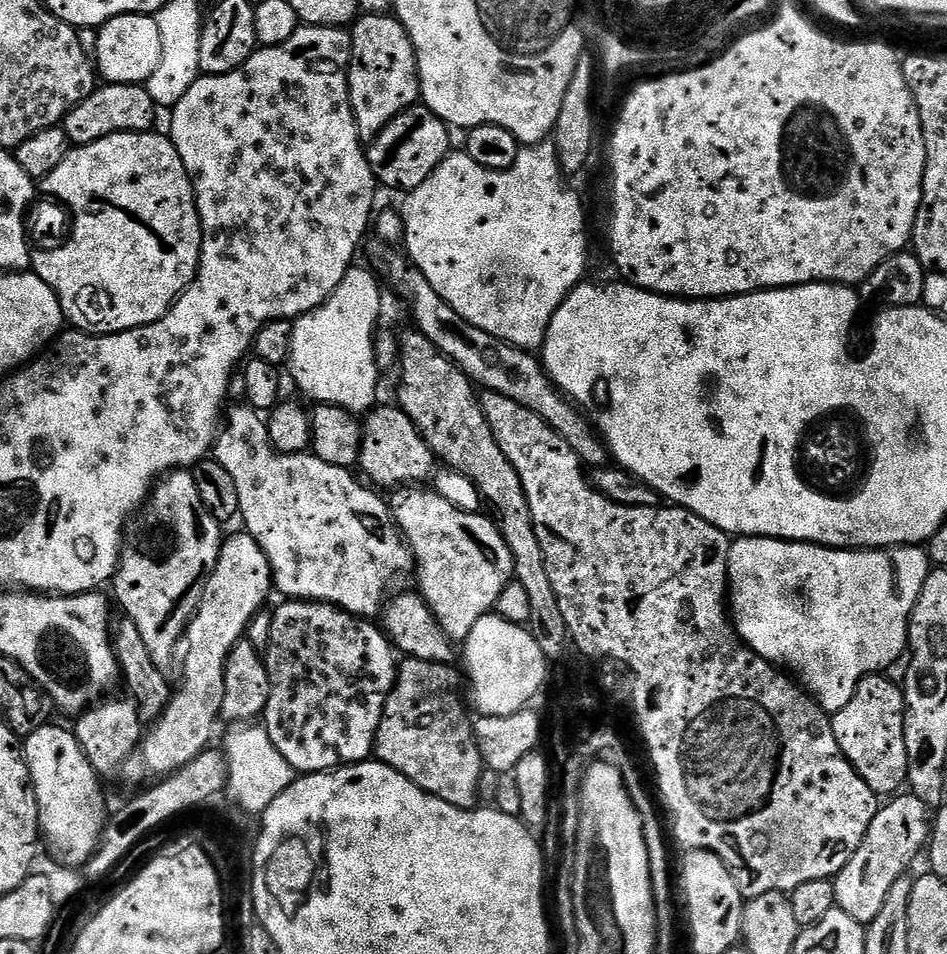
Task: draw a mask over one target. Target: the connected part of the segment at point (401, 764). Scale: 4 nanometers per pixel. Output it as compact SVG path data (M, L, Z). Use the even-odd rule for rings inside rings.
M411 658L405 659L399 665L396 685L392 687L392 693L388 696L382 722L378 726L374 756L380 763L389 764L391 768L398 770L398 774L410 778L410 782L414 782L434 798L442 798L442 802L450 802L450 806L455 808L472 810L477 807L480 800L478 778L485 770L484 759L480 757L472 733L469 709L466 704L464 709L464 704L456 693L456 687L459 684L461 687L462 676L457 669L457 673L454 669L455 667L446 664L422 662Z

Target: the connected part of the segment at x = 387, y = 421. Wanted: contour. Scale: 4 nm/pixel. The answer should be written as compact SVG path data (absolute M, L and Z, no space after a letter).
M376 406L363 417L358 468L373 480L371 483L377 489L395 490L401 486L423 485L424 479L431 474L432 467L437 467L437 464L438 461L433 456L430 446L414 426L414 422L410 422L403 408Z

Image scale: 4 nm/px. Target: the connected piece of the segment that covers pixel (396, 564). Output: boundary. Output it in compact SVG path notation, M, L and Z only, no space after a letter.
M247 406L233 407L233 412L228 416L228 429L221 431L216 437L214 445L214 458L222 466L226 466L226 471L230 473L230 478L234 478L234 486L238 486L238 506L240 507L239 519L244 520L242 524L243 531L262 546L266 558L270 562L272 571L272 582L277 593L281 592L281 597L289 600L317 600L323 604L332 604L336 608L346 610L351 616L361 618L376 618L381 615L382 609L386 603L386 597L389 595L388 587L392 584L392 579L399 572L411 573L414 568L414 557L396 526L396 519L392 516L392 509L389 501L384 500L379 491L371 487L363 488L358 481L351 475L353 474L347 468L330 466L330 462L322 462L314 454L293 454L290 452L278 452L272 446L272 440L268 436L268 425L265 417L254 408Z

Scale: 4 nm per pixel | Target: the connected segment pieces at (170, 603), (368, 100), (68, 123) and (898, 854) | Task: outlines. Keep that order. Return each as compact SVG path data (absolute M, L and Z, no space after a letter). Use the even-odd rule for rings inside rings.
M188 470L169 472L163 477L126 525L127 535L132 537L129 540L127 537L127 547L120 553L114 577L116 600L124 607L123 615L138 626L138 634L142 634L142 642L146 642L146 650L150 650L154 666L171 669L172 659L176 656L176 643L185 639L188 621L195 616L206 582L218 562L222 543L220 528L221 521L215 520L206 506L202 506L198 486L194 486L194 478Z
M361 15L351 25L352 57L348 63L348 93L361 141L371 142L402 110L421 99L416 51L408 31L395 15Z
M105 83L68 112L62 121L62 127L73 145L79 146L92 144L93 141L108 137L111 133L151 131L155 127L156 115L158 115L158 109L150 98L147 87Z
M900 794L889 799L878 810L874 822L870 822L870 830L866 830L866 838L862 838L862 846L858 846L854 858L850 858L834 878L836 907L850 914L850 918L859 924L867 926L874 922L878 910L882 910L882 902L886 902L886 894L890 894L890 886L909 871L916 855L919 852L921 855L927 845L929 835L930 809L918 797Z

